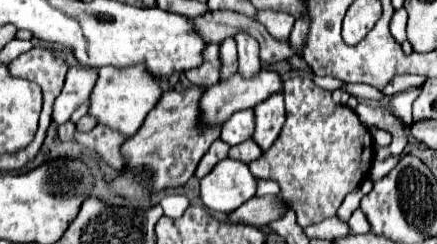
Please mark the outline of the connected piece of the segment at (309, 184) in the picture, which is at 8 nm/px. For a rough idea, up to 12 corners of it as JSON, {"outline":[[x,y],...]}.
{"outline":[[311,77],[283,83],[287,121],[259,159],[307,227],[373,165],[371,131]]}

